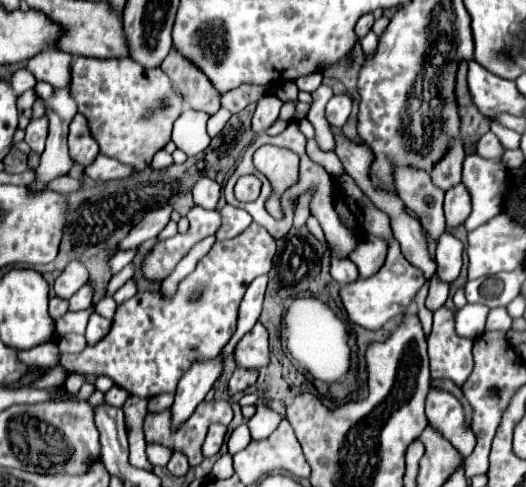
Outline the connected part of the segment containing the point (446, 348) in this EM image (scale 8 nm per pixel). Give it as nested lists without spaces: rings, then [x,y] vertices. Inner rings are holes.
[[[439,308],[433,312],[433,328],[427,338],[429,342],[429,360],[431,360],[431,378],[433,380],[451,380],[461,388],[473,372],[471,346],[473,340],[461,338],[455,334],[455,312]]]

